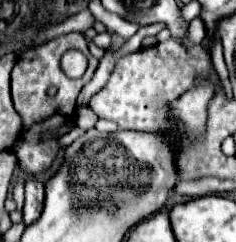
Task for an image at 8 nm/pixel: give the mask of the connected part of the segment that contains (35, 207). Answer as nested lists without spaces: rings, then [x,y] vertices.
[[[29,176],[25,184],[25,206],[23,206],[25,224],[31,224],[41,216],[43,202],[45,202],[45,184],[39,178]]]

